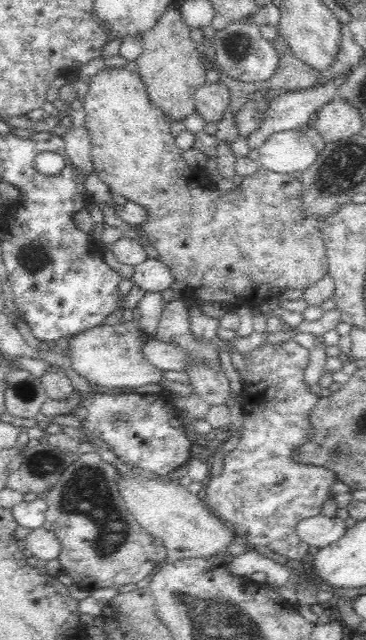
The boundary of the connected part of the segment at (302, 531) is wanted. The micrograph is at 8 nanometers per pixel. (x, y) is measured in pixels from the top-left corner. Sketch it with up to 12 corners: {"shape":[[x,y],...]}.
{"shape":[[320,513],[300,521],[296,533],[320,548],[336,543],[344,520]]}

